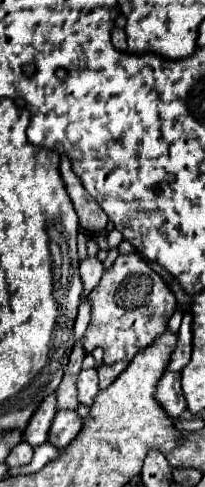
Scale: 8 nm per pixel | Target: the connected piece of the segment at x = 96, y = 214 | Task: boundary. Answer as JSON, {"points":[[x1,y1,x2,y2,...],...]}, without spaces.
{"points":[[62,155,58,167,60,167,60,177,62,177,64,187,68,191,68,197,72,199,72,205,78,213,80,227,86,229,86,231,104,231,106,223,108,223,108,217,102,211,102,207,86,193,86,189,82,187,78,177,74,175,74,171,70,167,70,159,66,159]]}

